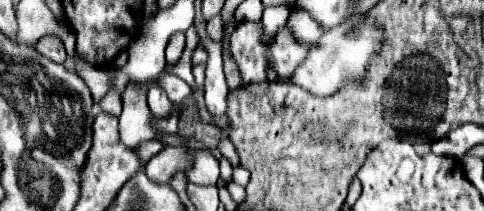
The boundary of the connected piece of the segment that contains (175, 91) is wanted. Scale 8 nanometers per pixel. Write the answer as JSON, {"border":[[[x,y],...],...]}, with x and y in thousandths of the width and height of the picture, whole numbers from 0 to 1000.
{"border":[[[337,351],[333,408],[337,408],[337,427],[345,436],[349,474],[353,474],[357,493],[366,493],[366,502],[374,502],[397,436],[393,408],[382,384],[370,379],[370,370],[357,360],[357,351]]]}

